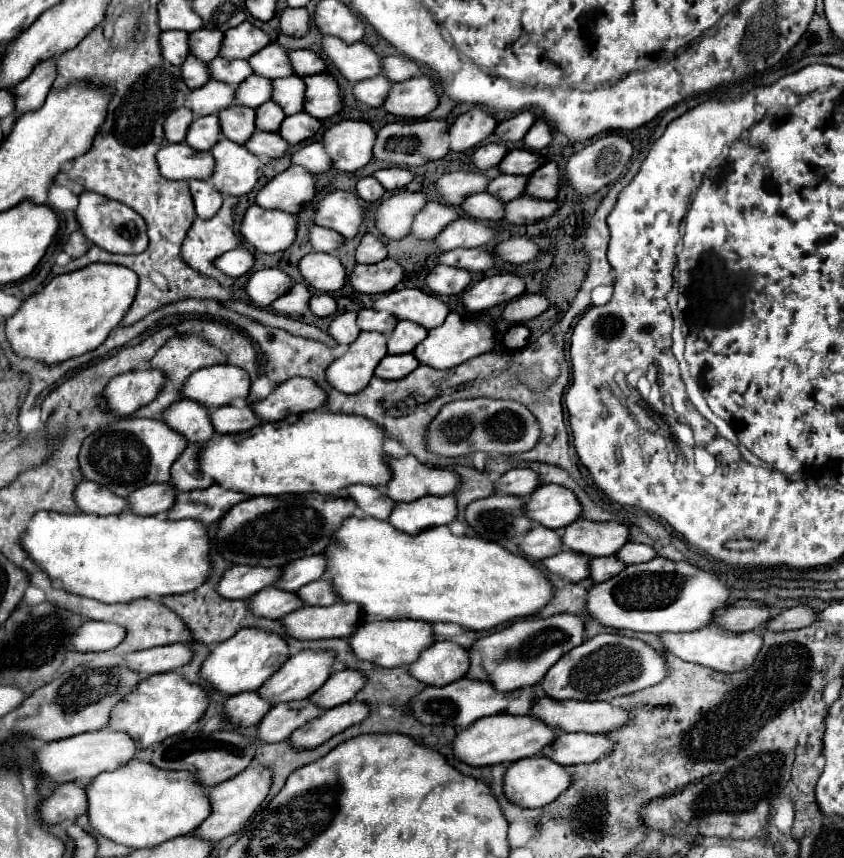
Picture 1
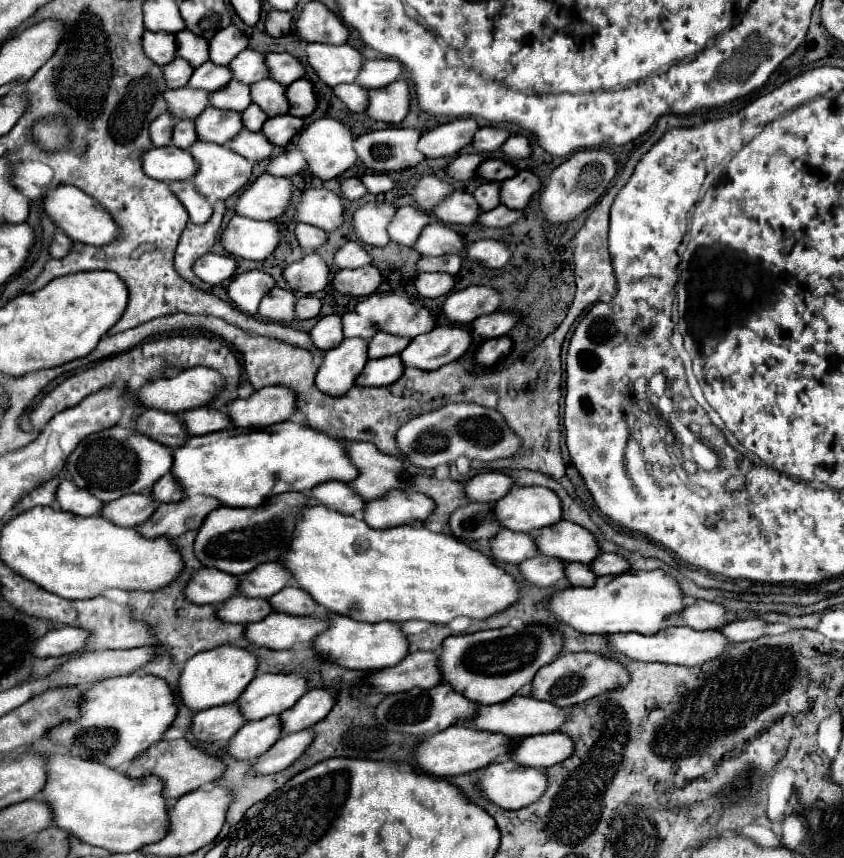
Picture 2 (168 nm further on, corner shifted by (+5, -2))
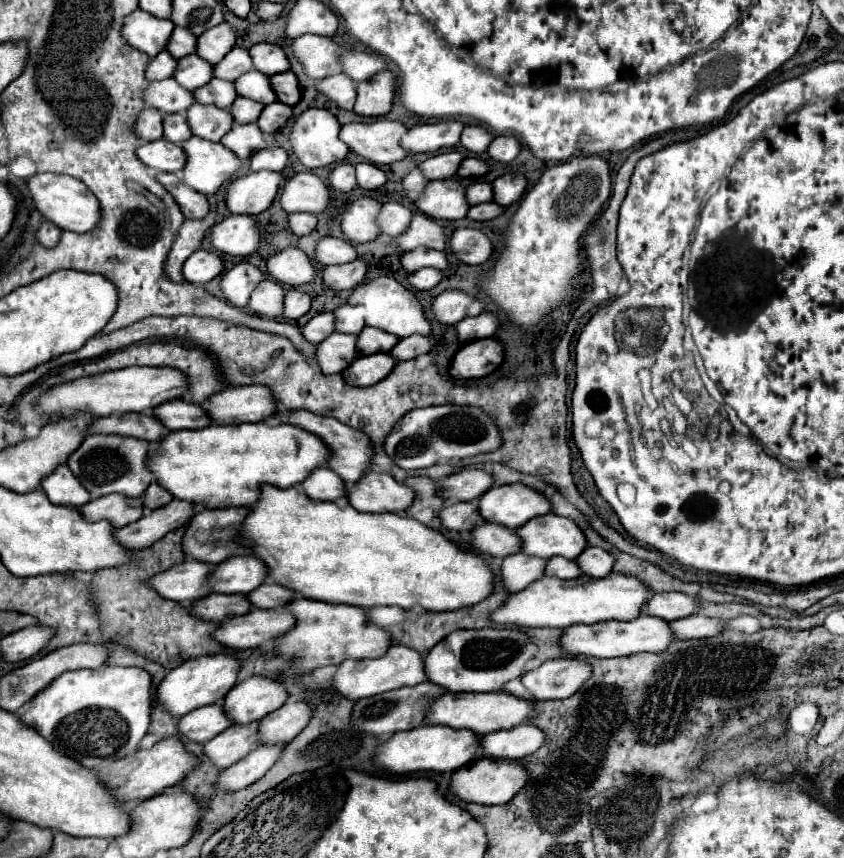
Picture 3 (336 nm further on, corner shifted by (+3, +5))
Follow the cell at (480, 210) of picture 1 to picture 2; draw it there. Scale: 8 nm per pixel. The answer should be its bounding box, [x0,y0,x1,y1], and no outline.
[431,191,481,225]

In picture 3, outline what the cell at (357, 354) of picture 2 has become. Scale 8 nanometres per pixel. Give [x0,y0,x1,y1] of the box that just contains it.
[315,332,357,374]

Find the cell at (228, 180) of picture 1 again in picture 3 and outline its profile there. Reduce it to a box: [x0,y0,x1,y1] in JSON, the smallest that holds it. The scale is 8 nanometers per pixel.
[181,136,243,196]

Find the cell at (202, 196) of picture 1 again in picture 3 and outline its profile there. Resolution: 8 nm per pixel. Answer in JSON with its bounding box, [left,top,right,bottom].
[155,172,209,218]

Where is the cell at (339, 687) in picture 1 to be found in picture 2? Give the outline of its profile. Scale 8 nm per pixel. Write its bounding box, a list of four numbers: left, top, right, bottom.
[281,689,333,733]

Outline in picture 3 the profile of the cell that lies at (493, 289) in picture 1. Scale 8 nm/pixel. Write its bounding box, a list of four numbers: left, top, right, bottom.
[431,290,485,324]

